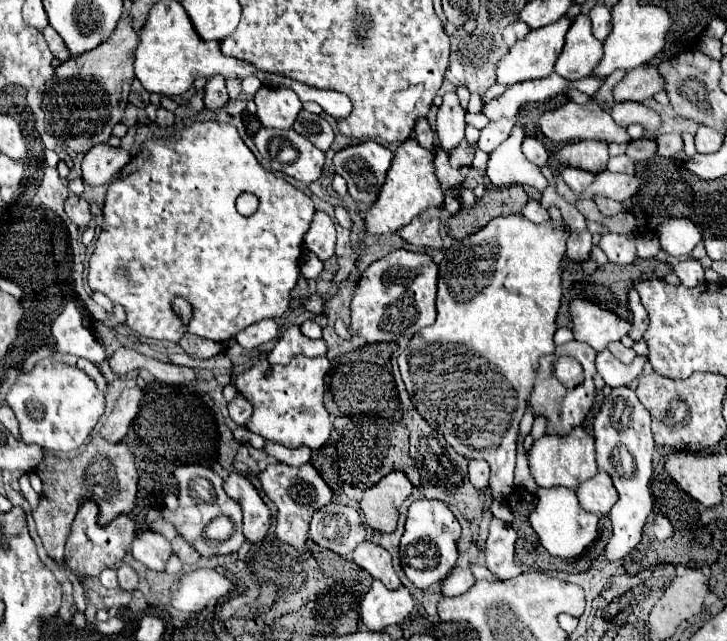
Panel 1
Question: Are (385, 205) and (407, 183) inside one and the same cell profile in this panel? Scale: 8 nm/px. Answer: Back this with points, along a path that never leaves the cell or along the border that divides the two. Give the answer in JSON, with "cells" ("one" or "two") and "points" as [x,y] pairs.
{"cells":"one","points":[[387,205]]}

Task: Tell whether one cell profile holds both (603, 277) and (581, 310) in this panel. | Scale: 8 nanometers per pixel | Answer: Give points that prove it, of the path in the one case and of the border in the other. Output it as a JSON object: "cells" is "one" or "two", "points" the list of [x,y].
{"cells":"two","points":[[572,329],[573,322],[568,314],[568,304],[574,296],[583,296],[586,300],[612,311],[621,319],[632,322]]}

